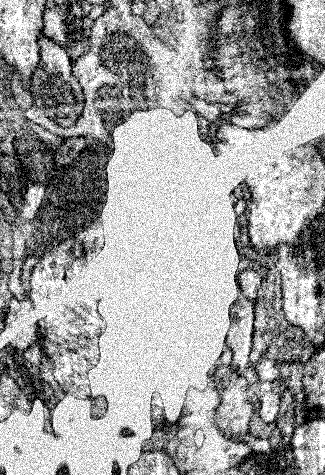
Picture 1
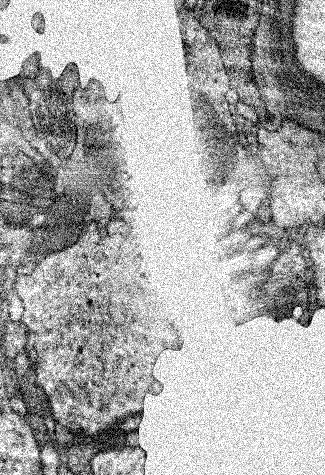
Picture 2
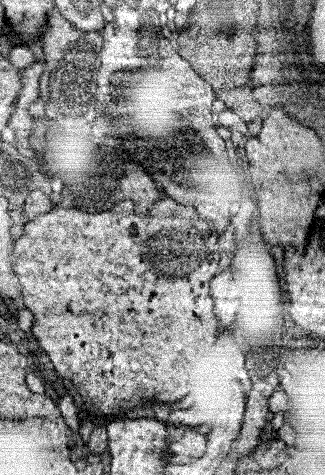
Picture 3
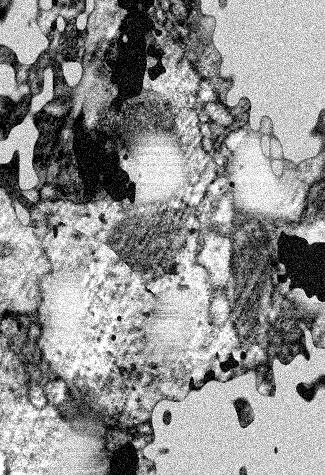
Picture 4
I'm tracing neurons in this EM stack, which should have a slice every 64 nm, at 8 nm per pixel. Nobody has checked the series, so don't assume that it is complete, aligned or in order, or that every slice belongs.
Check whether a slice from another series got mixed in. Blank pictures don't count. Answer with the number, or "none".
none

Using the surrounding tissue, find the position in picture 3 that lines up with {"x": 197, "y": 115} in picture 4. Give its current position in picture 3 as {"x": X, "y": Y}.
{"x": 216, "y": 125}

